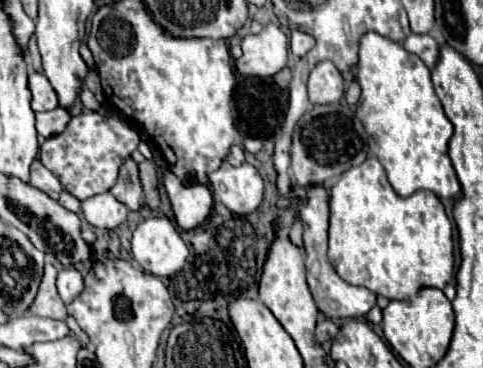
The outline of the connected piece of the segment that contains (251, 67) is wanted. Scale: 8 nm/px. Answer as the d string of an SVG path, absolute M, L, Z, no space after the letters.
M266 24L260 34L250 34L242 40L242 58L236 68L244 76L268 78L286 68L288 38L278 24Z

